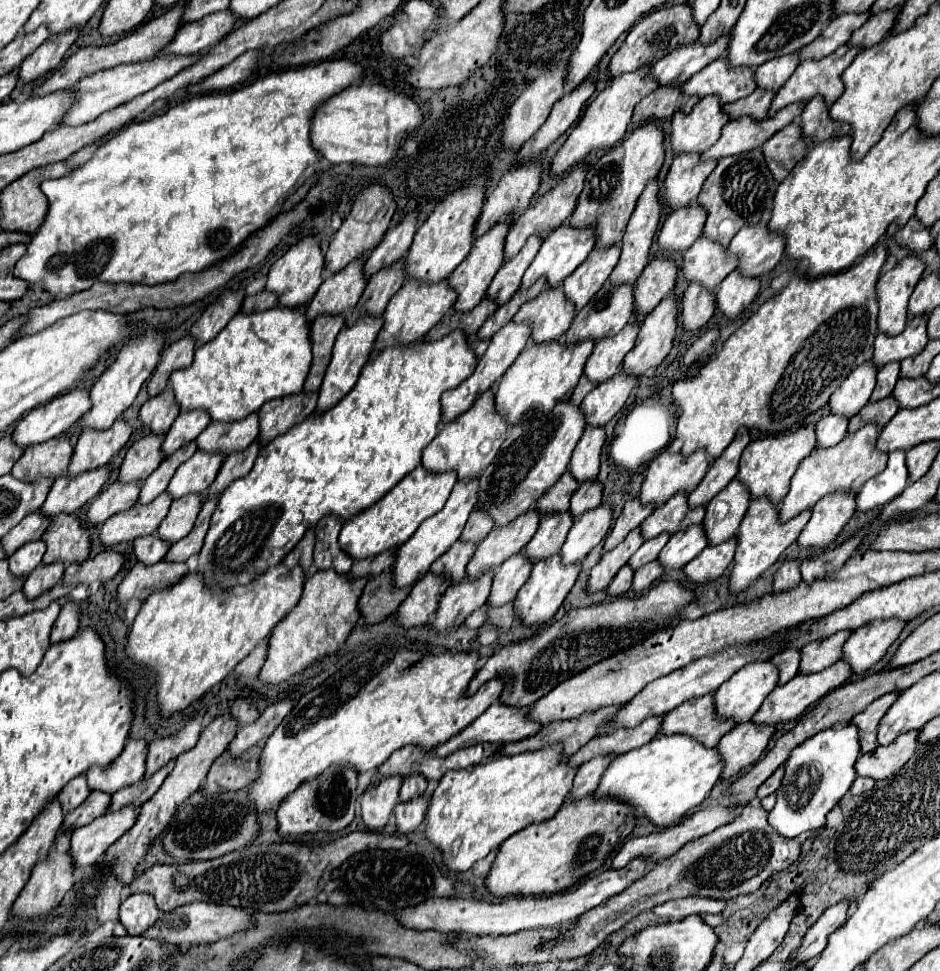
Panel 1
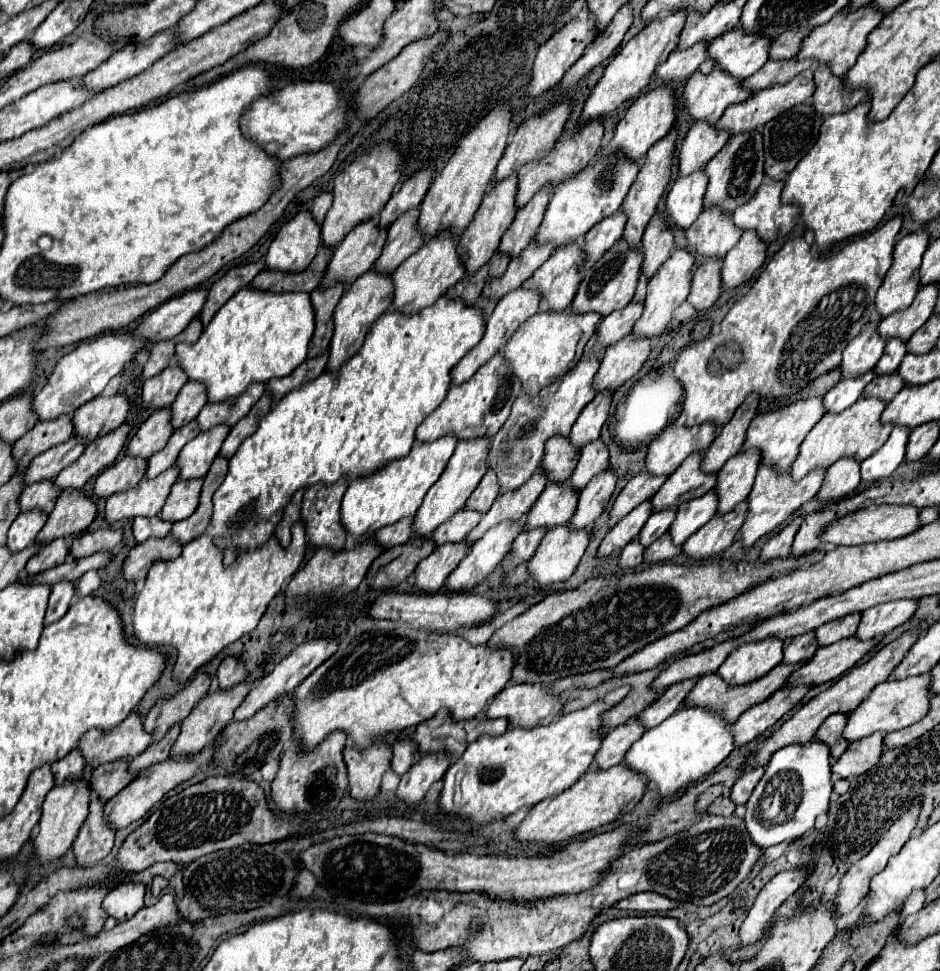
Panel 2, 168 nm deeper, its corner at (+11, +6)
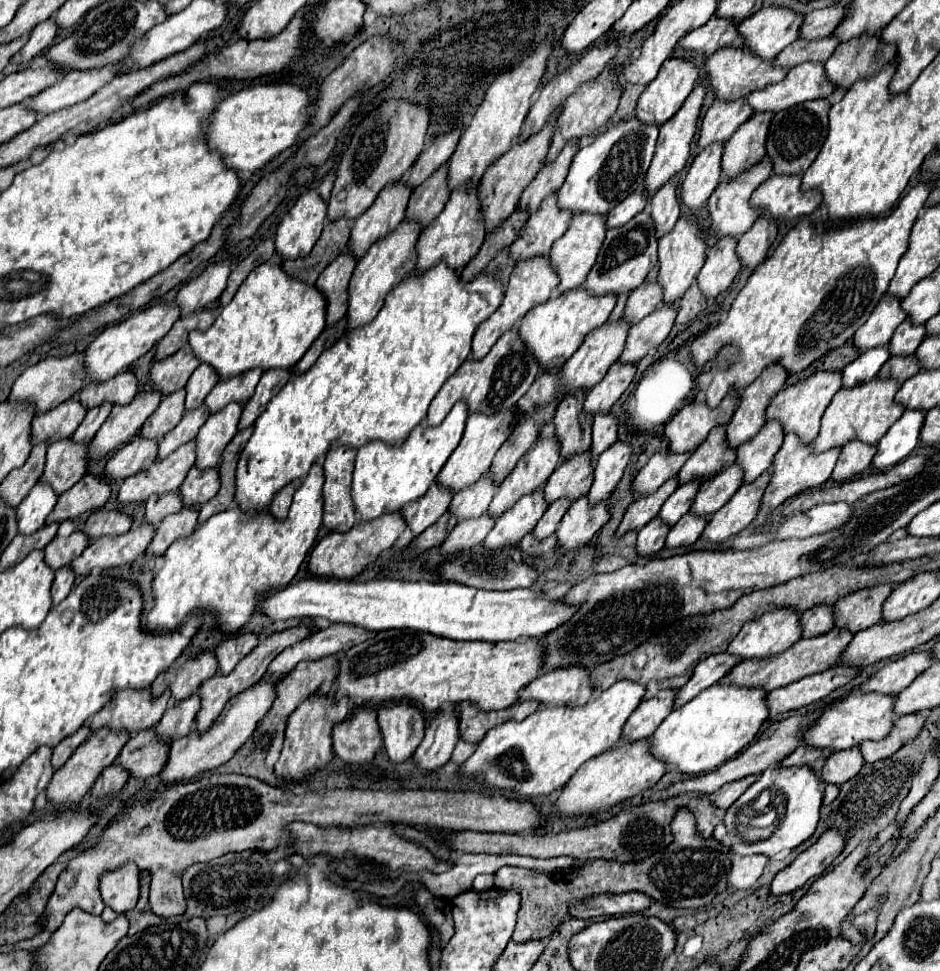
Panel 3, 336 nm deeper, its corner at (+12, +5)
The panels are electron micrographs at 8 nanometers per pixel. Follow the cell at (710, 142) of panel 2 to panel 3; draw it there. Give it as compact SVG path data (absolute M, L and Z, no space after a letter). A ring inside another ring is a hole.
M713 101L709 111L703 117L699 151L715 141L727 141L741 123L745 123L753 115L749 103L741 101Z

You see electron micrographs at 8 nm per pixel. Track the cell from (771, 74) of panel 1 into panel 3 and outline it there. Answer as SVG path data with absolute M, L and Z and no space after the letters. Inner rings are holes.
M831 5L829 9L817 9L805 15L805 23L801 27L801 39L821 39L837 29L837 21L841 21L841 13L845 13L845 5Z

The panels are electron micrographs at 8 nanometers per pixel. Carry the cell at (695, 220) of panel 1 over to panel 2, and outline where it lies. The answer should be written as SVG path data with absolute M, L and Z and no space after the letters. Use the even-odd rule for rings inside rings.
M702 170L678 178L666 196L666 220L676 228L690 228L702 212L702 196L706 192L706 176Z

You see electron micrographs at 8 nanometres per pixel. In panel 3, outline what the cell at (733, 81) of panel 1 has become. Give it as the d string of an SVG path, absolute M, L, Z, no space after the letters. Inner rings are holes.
M763 7L753 17L747 17L739 25L739 33L745 35L745 45L761 59L773 59L787 45L799 39L803 13L791 13L791 9Z

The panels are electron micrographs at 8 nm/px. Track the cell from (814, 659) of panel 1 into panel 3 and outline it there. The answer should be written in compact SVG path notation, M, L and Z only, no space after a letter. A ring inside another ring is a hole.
M879 583L873 587L859 589L853 595L847 595L835 603L837 613L837 627L847 627L849 631L857 633L881 621L881 609L885 599L891 595L893 585Z

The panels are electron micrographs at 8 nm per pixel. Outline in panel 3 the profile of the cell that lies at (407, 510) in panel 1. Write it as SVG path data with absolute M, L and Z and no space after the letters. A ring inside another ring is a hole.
M457 401L457 405L453 405L443 423L429 427L427 421L421 421L401 445L369 441L369 445L361 447L353 473L353 503L357 513L361 515L361 521L371 521L385 513L393 513L397 509L403 509L407 503L423 497L447 463L449 455L459 445L467 415L467 403Z

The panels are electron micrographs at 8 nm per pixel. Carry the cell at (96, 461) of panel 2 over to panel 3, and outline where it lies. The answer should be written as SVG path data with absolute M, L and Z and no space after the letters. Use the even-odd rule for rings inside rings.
M151 389L147 393L137 393L131 405L113 405L111 415L91 439L91 463L95 463L99 455L119 449L123 443L127 443L141 429L145 419L159 407L161 399L163 395L157 389Z

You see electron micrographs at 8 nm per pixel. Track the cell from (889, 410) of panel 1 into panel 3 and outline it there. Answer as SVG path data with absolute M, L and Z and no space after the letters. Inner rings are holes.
M915 353L911 355L893 355L893 359L889 359L881 371L879 371L879 377L893 377L897 379L899 383L903 383L907 377L915 375L917 371L921 369L921 363L917 361Z

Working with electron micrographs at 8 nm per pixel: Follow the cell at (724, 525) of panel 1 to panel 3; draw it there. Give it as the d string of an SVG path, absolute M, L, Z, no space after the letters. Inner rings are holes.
M769 421L753 439L737 447L737 463L741 463L745 469L745 483L755 481L763 471L769 469L783 439L785 431L781 425L777 425L777 421Z

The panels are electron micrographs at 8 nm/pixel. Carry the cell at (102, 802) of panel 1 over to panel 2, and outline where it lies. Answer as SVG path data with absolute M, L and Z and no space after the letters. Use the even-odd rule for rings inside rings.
M116 760L114 764L104 764L98 766L90 780L88 780L88 788L104 802L108 802L110 798L114 798L132 778L134 774L126 772L128 762L126 760Z

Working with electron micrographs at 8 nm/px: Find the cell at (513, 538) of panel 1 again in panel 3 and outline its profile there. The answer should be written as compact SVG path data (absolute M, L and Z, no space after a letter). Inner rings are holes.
M539 435L539 439L533 443L533 447L517 461L513 471L499 485L495 497L489 505L489 515L499 517L519 497L541 489L545 485L545 481L549 479L549 475L559 465L559 461L561 459L557 457L557 437Z

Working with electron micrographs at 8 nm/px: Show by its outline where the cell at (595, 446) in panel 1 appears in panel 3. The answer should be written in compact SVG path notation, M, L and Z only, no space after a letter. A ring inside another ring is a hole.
M615 361L609 371L605 373L605 377L599 381L599 385L595 385L585 399L585 411L591 415L597 413L607 413L611 409L611 405L625 393L625 389L631 385L633 377L635 377L637 365L619 365L619 361Z

